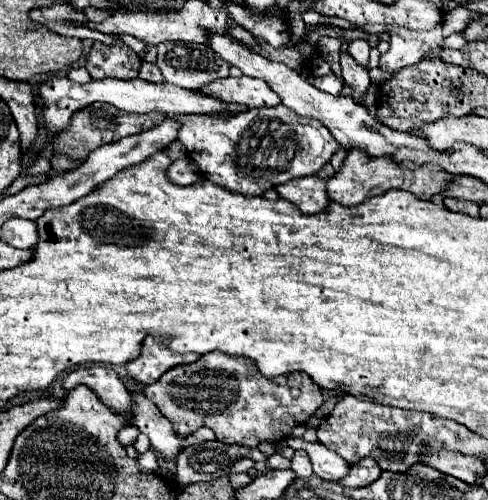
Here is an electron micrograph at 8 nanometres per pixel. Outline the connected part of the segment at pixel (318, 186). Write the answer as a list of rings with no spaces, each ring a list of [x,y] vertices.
[[[324,164],[324,168],[312,176],[302,176],[278,184],[276,192],[280,198],[290,200],[302,214],[316,214],[330,204],[326,194],[326,182],[330,176],[334,176],[334,168]]]

